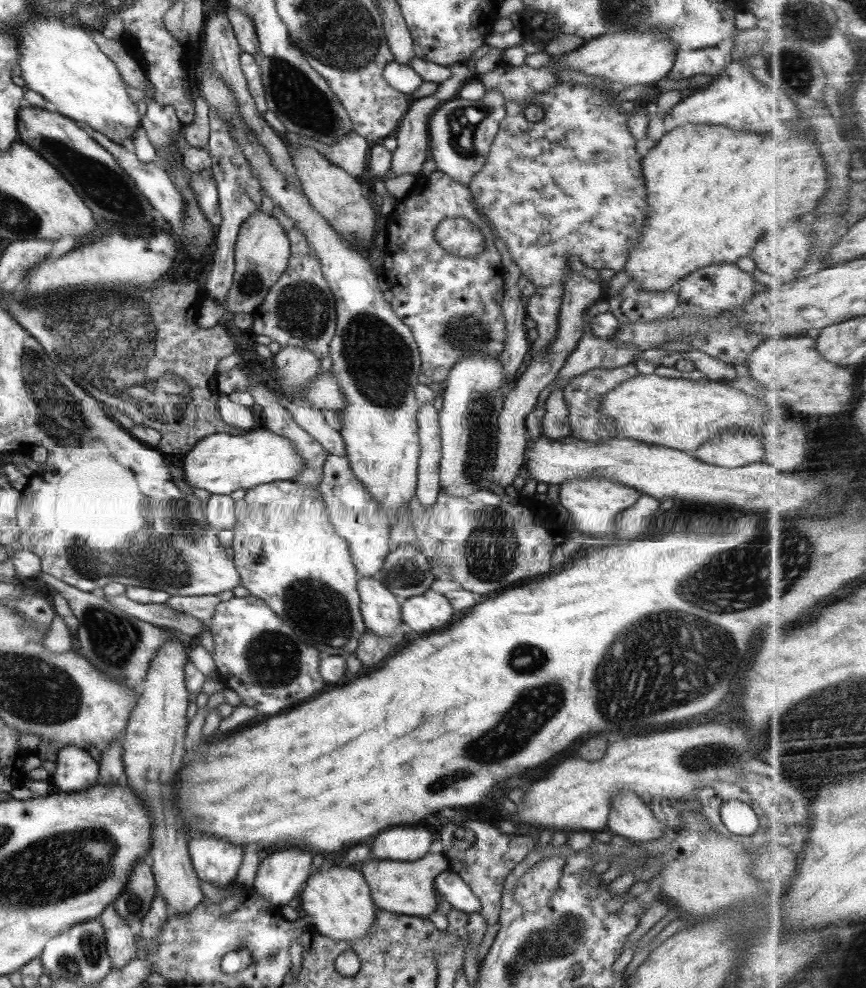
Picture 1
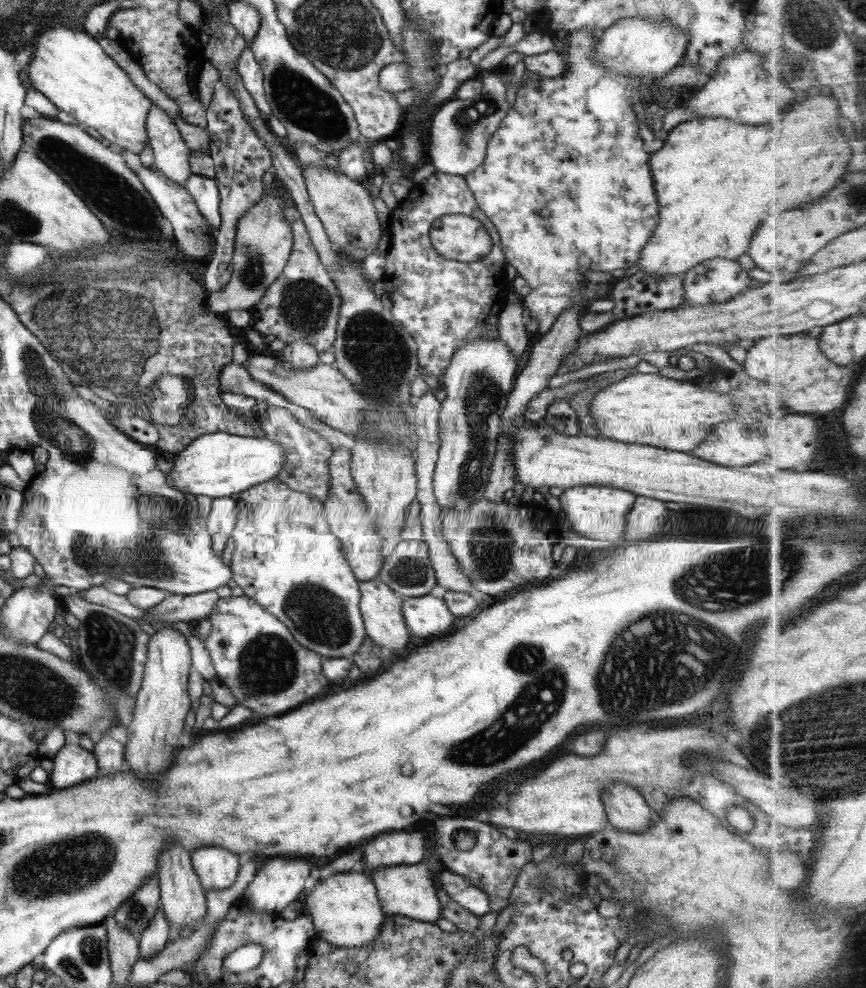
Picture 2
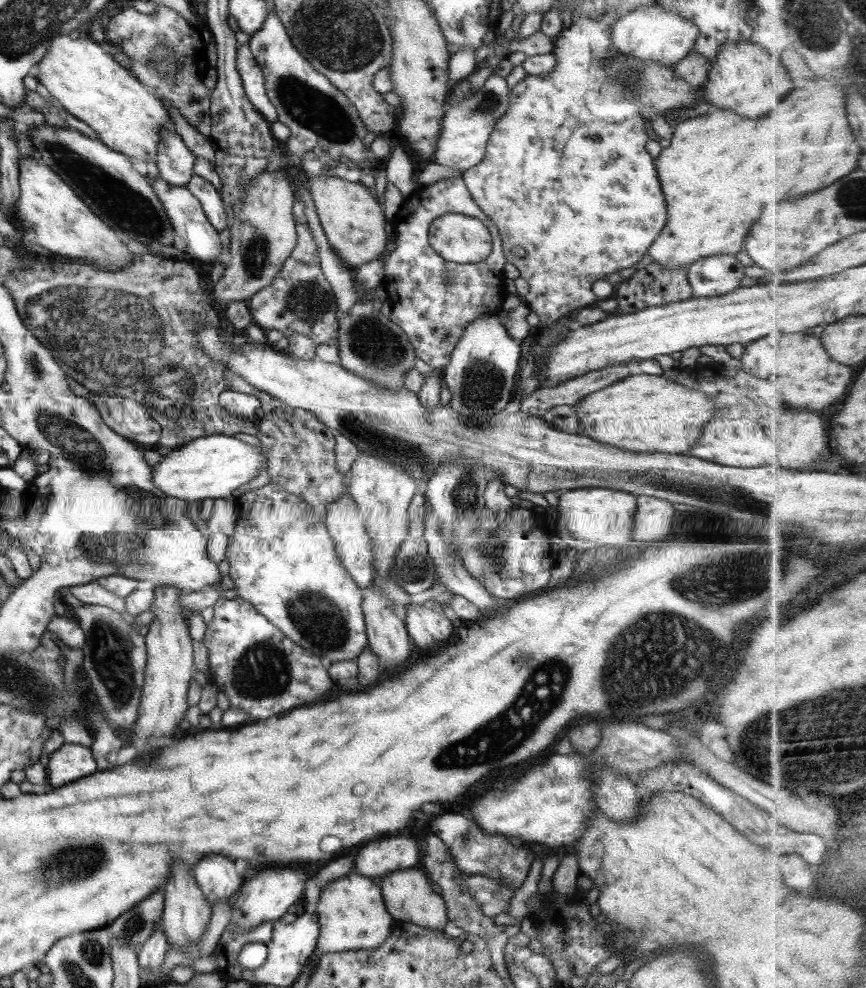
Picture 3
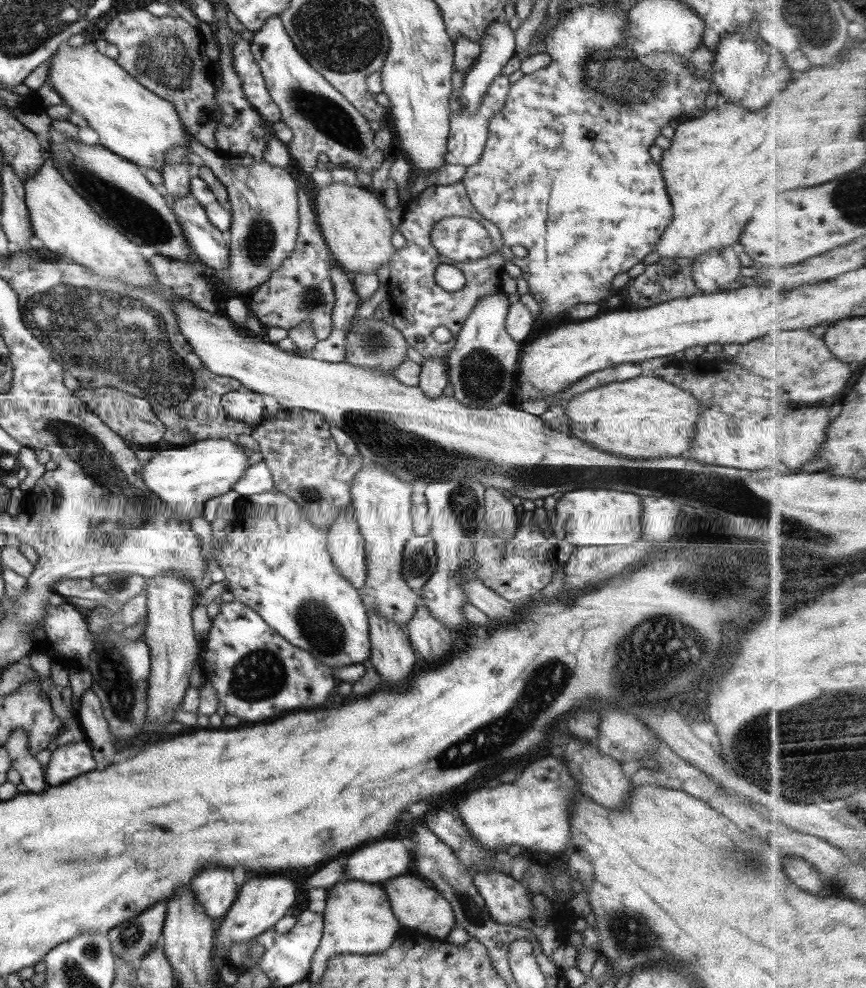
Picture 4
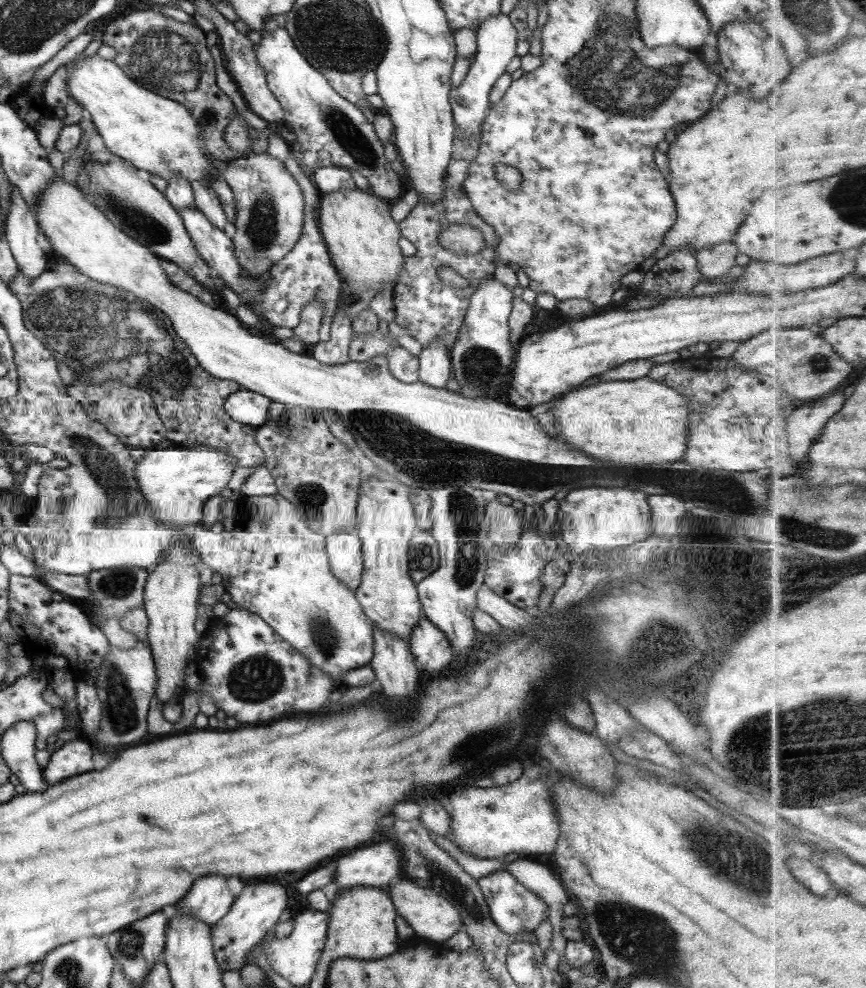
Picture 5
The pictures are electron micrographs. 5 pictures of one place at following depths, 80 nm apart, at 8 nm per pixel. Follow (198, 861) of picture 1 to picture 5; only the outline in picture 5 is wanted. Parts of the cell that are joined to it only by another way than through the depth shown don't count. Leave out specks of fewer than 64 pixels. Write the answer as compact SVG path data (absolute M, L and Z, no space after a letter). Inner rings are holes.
M212 874L197 878L178 904L184 908L184 912L214 926L215 922L228 914L234 901L235 896L228 887L228 878Z

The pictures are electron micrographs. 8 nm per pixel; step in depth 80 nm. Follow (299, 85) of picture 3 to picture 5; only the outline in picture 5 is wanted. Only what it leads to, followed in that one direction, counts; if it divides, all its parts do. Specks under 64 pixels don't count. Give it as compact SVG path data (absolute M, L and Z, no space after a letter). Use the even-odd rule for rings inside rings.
M274 15L266 20L261 30L260 44L256 45L254 53L258 64L266 72L268 89L282 106L282 122L292 130L300 144L299 163L302 166L315 166L320 160L318 152L326 150L333 165L352 168L362 174L370 183L370 194L387 202L400 200L406 185L390 168L384 155L384 145L377 137L373 124L358 107L338 95L324 75L306 61L290 38L285 22L285 15Z

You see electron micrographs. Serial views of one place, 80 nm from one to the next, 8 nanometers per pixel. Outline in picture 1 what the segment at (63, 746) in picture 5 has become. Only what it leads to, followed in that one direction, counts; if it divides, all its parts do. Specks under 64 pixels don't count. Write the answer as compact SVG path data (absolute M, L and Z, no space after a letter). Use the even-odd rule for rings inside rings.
M66 746L58 751L56 771L50 781L60 790L80 792L96 786L99 780L99 760L86 749Z

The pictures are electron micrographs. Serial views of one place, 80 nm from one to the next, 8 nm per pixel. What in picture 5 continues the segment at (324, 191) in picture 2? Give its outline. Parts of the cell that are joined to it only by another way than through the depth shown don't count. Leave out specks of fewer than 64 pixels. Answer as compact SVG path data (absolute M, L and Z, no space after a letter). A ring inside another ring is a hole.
M357 187L323 194L318 202L319 227L324 242L349 294L355 300L364 289L374 287L376 296L383 291L384 284L394 286L401 271L404 258L398 246L401 230L390 215L391 206L390 202Z

